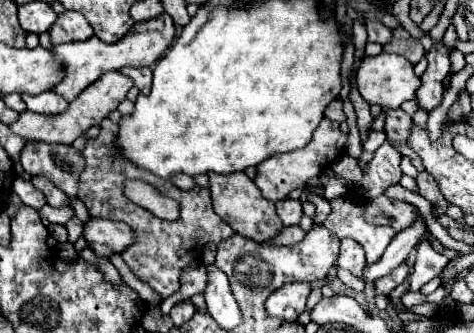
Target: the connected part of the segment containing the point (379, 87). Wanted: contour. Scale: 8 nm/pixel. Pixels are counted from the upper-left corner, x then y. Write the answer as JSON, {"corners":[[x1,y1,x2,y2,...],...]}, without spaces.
{"corners":[[381,53,377,57,363,57,359,71,357,71,357,89,359,95,369,103,377,103,383,109,397,109,403,101,413,99,415,91,419,89,421,81,419,77,413,73,413,65,399,55,389,55,389,53]]}

